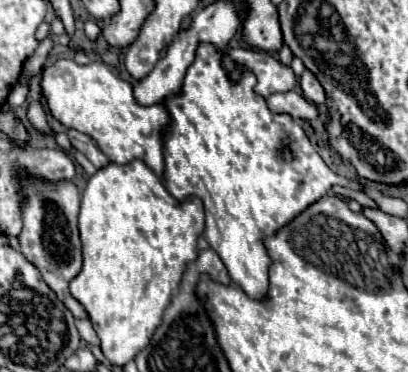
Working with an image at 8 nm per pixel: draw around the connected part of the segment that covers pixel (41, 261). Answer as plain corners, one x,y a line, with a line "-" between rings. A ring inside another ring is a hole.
61,181
61,185
33,185
29,189
29,201
25,201
25,221
19,233
19,251
43,273
45,283
61,297
65,307
75,319
89,319
85,307
69,293
69,281
81,271
81,241
79,241
79,203
81,195
73,181

